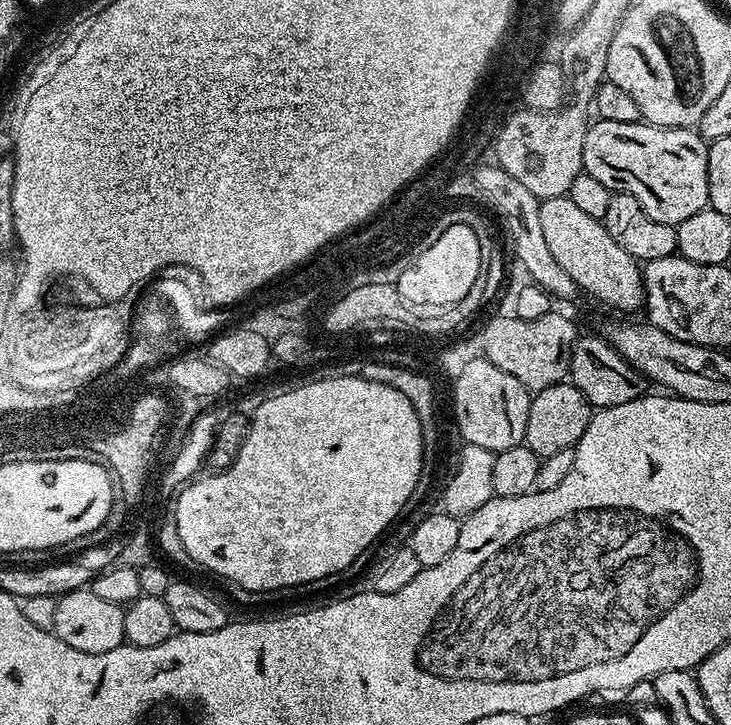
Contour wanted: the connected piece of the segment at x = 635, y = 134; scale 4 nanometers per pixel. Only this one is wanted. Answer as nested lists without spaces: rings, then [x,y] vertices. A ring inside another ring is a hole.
[[[597,119],[591,125],[586,134],[586,142],[582,150],[582,158],[584,159],[583,171],[588,172],[594,178],[598,178],[598,182],[602,182],[602,186],[606,186],[613,192],[629,192],[634,194],[634,198],[638,198],[640,208],[650,214],[650,218],[654,218],[654,222],[666,222],[667,224],[681,224],[686,222],[686,218],[690,218],[690,214],[698,214],[698,210],[709,207],[708,202],[708,144],[699,131],[692,128],[659,128],[657,124],[649,124],[647,122],[637,122],[627,124],[626,122],[610,122],[609,120]]]

